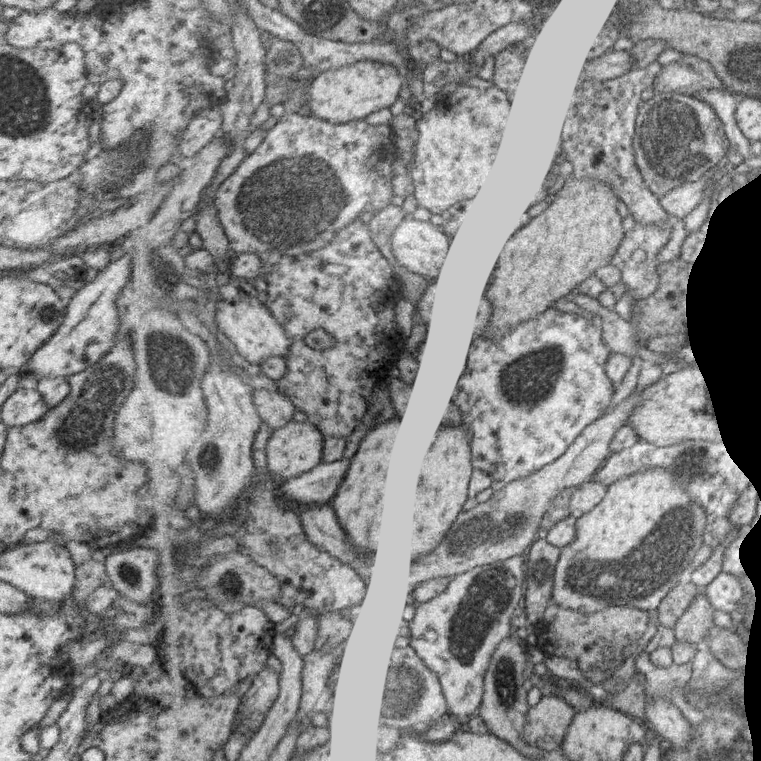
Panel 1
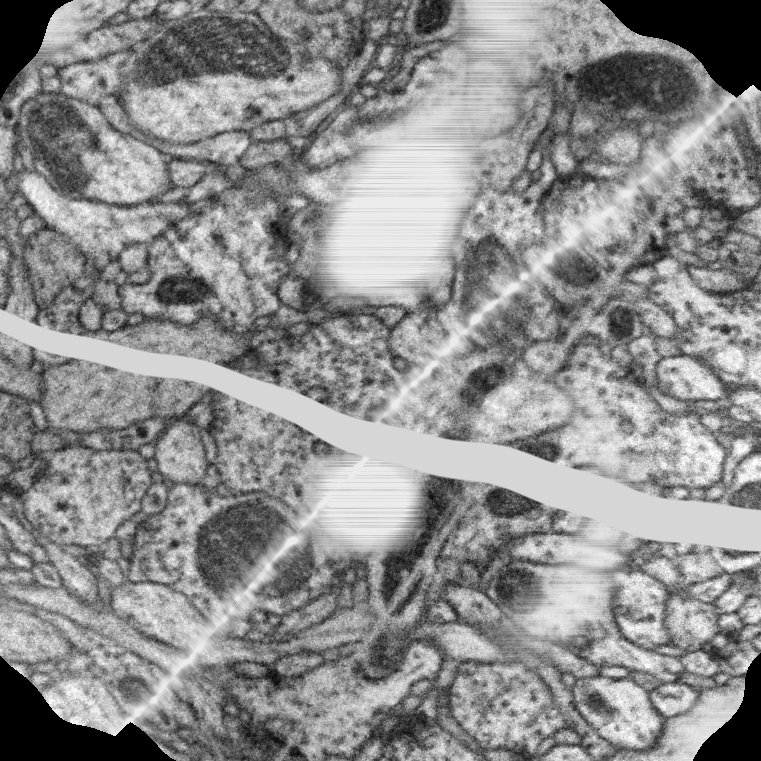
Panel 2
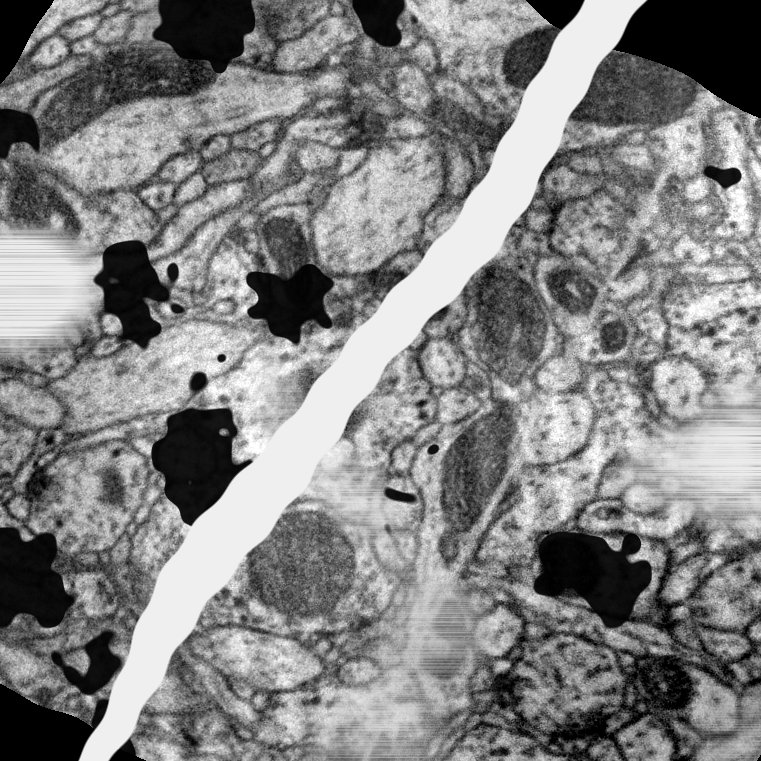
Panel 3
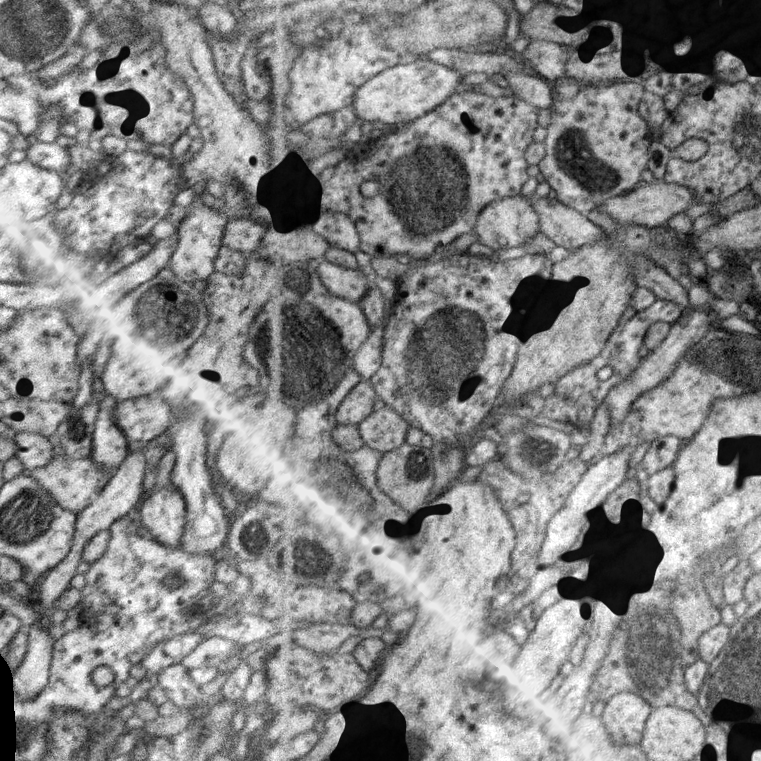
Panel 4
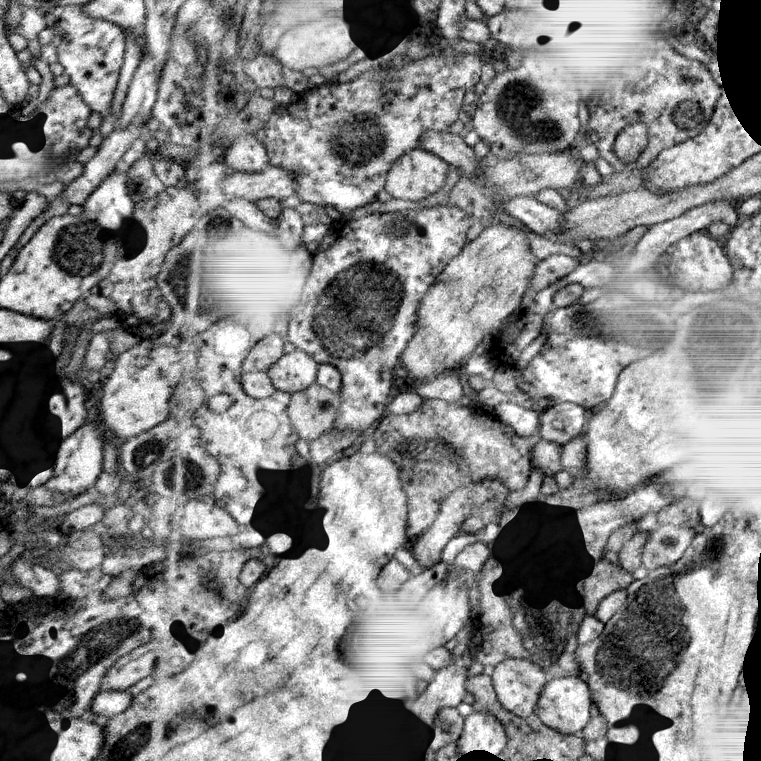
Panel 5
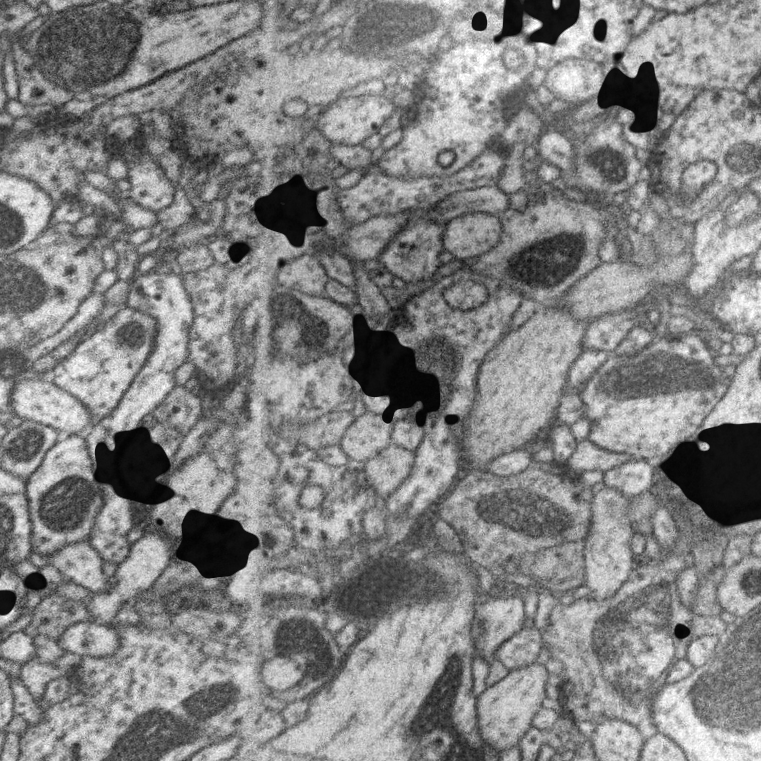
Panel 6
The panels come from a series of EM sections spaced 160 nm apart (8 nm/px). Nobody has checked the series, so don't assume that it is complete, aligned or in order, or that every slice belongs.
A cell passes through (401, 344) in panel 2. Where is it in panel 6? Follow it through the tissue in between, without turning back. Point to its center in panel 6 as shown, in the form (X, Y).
(370, 435)

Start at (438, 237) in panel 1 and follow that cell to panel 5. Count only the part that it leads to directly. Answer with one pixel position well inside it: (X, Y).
(420, 175)

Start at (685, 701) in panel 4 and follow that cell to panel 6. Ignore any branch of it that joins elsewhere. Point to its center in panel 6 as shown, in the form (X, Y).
(616, 652)

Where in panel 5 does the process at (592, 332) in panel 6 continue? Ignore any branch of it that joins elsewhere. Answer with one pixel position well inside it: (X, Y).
(549, 271)

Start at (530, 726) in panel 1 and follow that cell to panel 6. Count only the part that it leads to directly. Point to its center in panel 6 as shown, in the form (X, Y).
(620, 747)

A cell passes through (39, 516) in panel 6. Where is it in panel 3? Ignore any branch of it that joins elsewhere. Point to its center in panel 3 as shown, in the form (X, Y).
(601, 515)

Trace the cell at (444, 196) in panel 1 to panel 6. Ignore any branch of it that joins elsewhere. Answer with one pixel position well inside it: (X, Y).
(606, 163)

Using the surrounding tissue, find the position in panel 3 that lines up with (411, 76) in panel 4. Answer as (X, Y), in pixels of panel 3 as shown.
(263, 675)

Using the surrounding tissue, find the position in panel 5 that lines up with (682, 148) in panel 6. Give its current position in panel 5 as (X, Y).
(623, 97)

